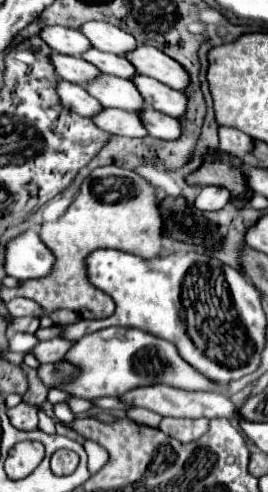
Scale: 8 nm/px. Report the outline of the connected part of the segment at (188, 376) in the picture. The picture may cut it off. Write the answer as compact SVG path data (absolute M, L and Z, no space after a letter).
M104 328L88 334L76 342L76 346L66 354L66 360L78 364L80 376L62 390L86 400L122 396L128 390L154 384L166 384L180 390L216 390L218 386L206 376L200 376L196 368L186 364L174 344L134 328Z

